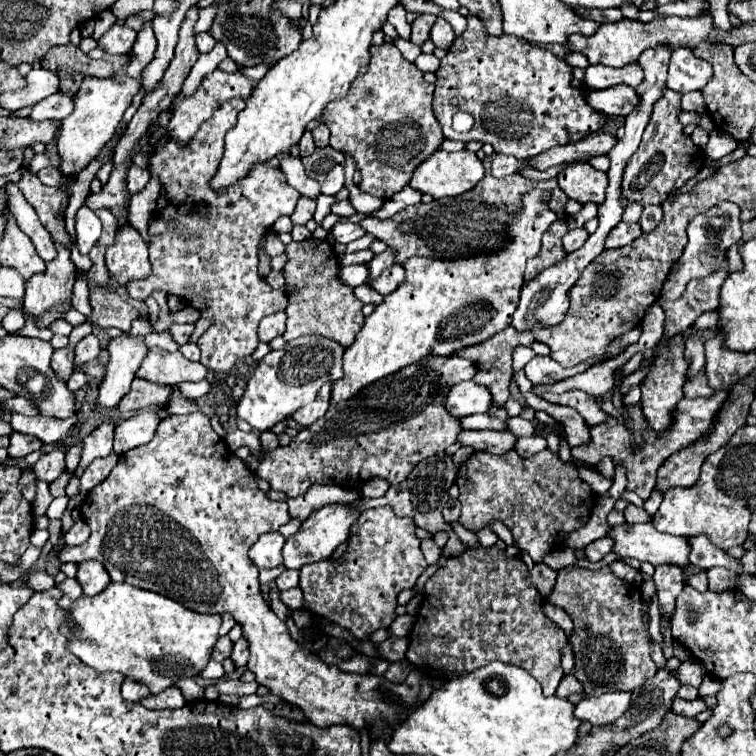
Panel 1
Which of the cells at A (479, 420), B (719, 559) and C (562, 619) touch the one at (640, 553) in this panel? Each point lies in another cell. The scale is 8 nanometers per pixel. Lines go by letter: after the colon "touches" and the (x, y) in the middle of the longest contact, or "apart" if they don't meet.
A: apart
B: touches (689, 551)
C: apart

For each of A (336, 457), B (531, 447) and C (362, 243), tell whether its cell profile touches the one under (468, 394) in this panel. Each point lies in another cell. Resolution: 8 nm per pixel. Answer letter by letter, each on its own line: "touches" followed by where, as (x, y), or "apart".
A: touches (447, 396)
B: apart
C: apart

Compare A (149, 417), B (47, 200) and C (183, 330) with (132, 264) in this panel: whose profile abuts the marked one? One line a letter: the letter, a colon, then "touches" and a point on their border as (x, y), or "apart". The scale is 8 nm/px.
A: apart
B: apart
C: apart

